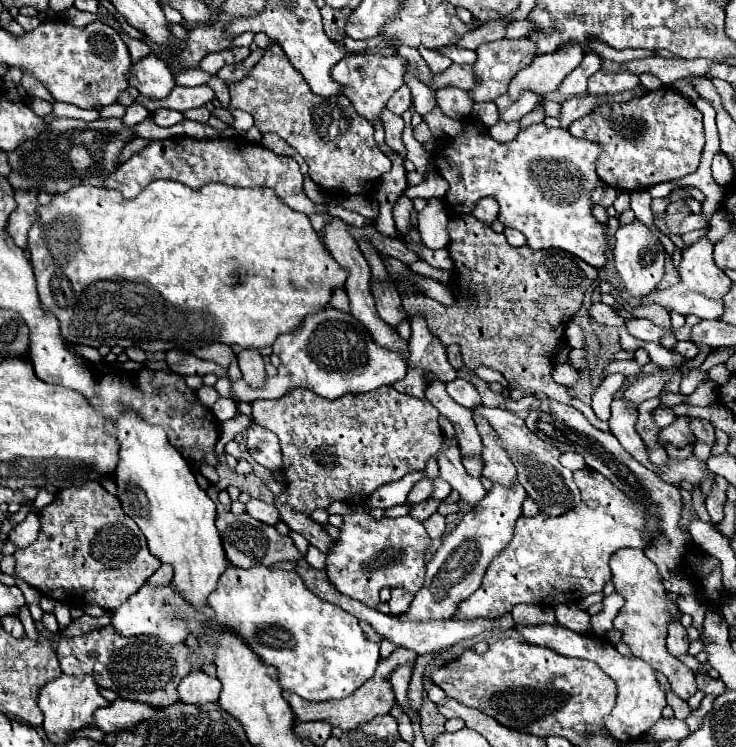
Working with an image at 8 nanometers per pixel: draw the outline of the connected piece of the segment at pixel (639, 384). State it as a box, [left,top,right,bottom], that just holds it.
[625,369,665,407]

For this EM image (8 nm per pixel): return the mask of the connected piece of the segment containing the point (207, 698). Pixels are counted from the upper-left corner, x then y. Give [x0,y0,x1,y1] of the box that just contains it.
[179,671,221,705]

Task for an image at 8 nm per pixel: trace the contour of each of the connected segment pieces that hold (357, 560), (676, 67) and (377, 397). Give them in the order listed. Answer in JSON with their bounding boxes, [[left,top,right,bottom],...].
[[327,507,431,607],[625,57,717,85],[253,387,443,517]]

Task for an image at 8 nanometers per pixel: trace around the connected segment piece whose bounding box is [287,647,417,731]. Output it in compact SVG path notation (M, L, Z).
M399 647L399 649L395 649L387 659L381 659L381 661L379 661L375 675L373 675L367 683L363 683L361 689L357 689L353 695L349 695L349 697L345 697L345 699L309 703L309 701L301 699L299 695L289 693L289 695L287 695L287 701L289 701L289 705L291 705L291 709L293 709L293 713L295 713L295 717L297 717L297 723L301 723L301 721L327 721L327 723L331 723L333 727L341 727L343 731L353 731L353 729L357 729L359 725L369 723L369 721L373 721L375 717L387 715L387 713L391 711L391 707L393 707L393 703L395 703L395 695L393 695L393 687L391 687L391 683L389 683L389 677L391 677L391 673L393 673L397 667L401 667L401 665L409 665L409 667L411 667L411 665L415 663L415 659L417 659L417 653L415 653L415 651Z

